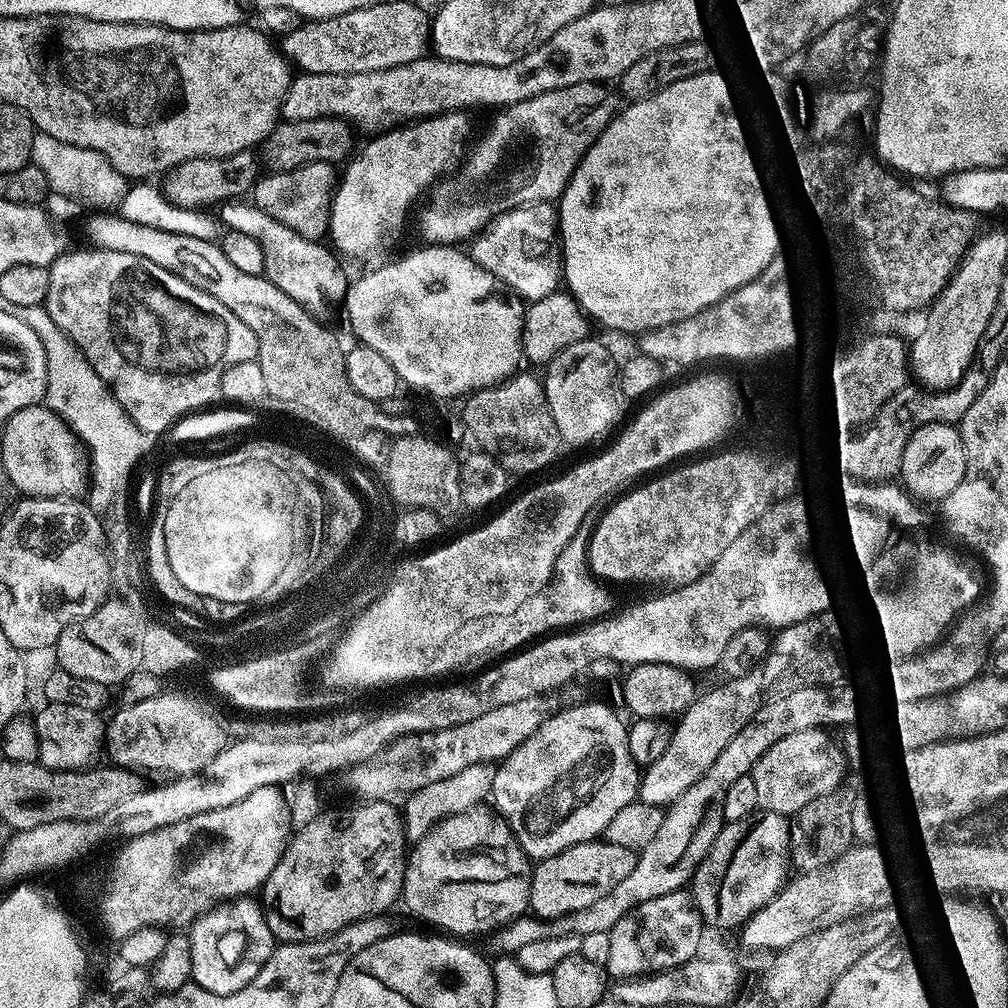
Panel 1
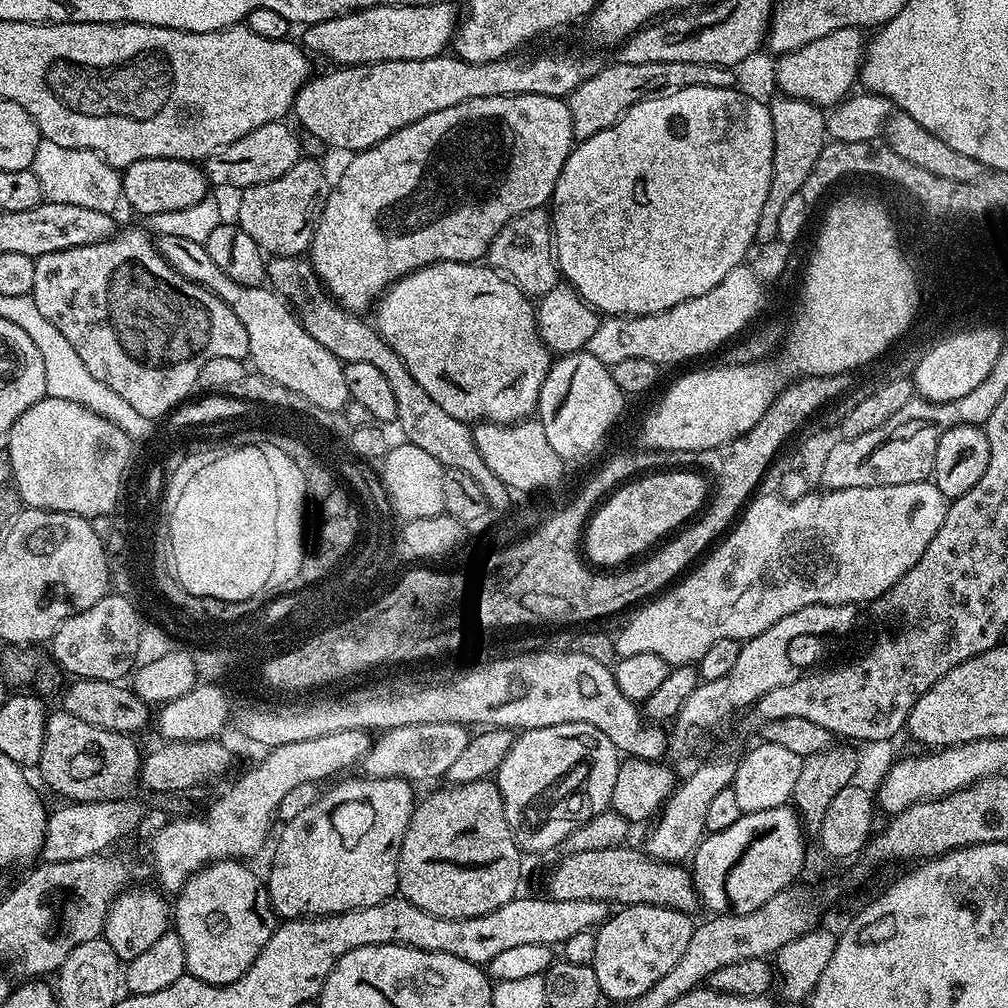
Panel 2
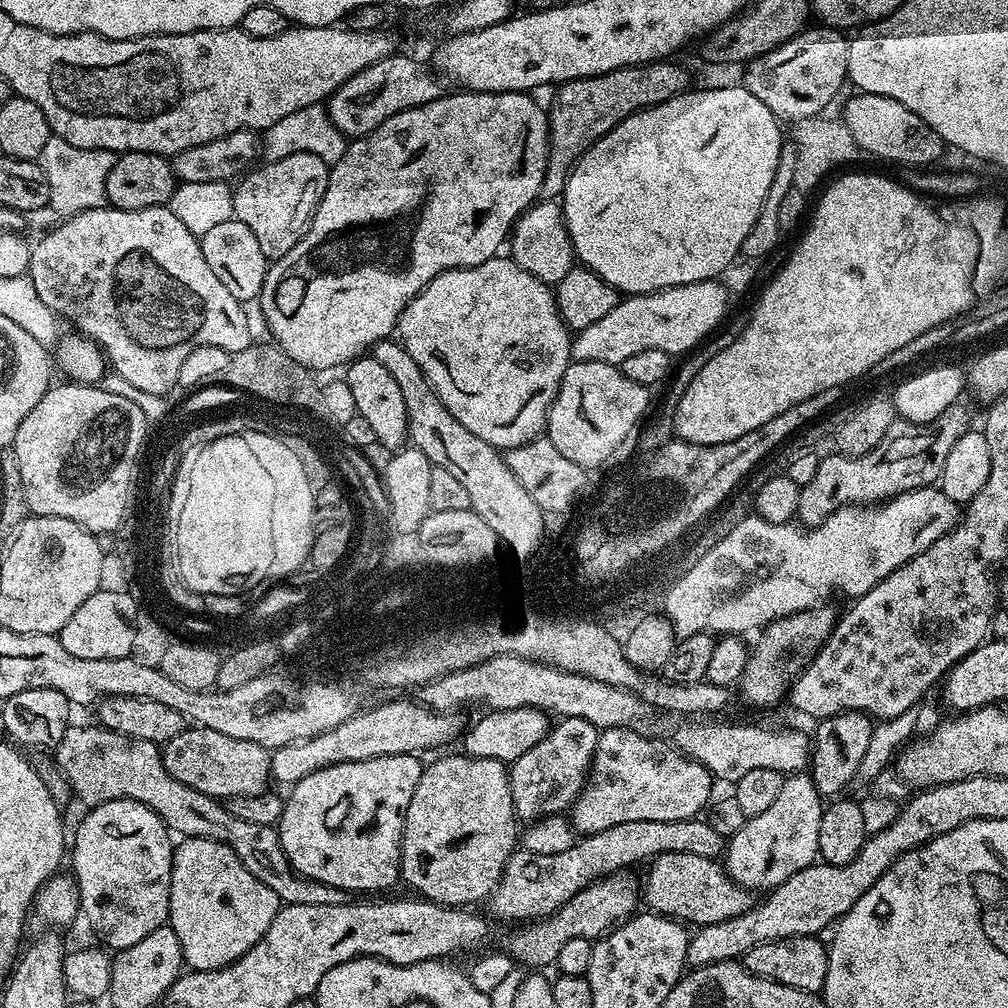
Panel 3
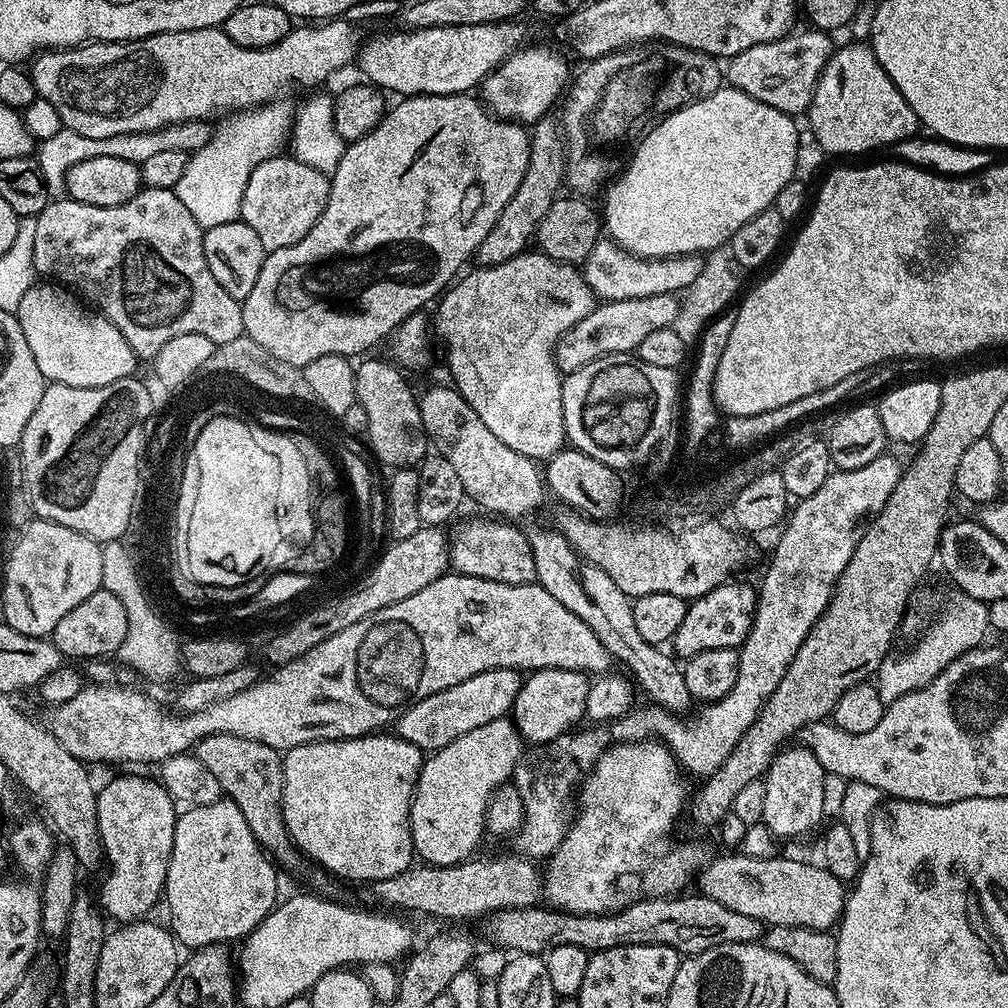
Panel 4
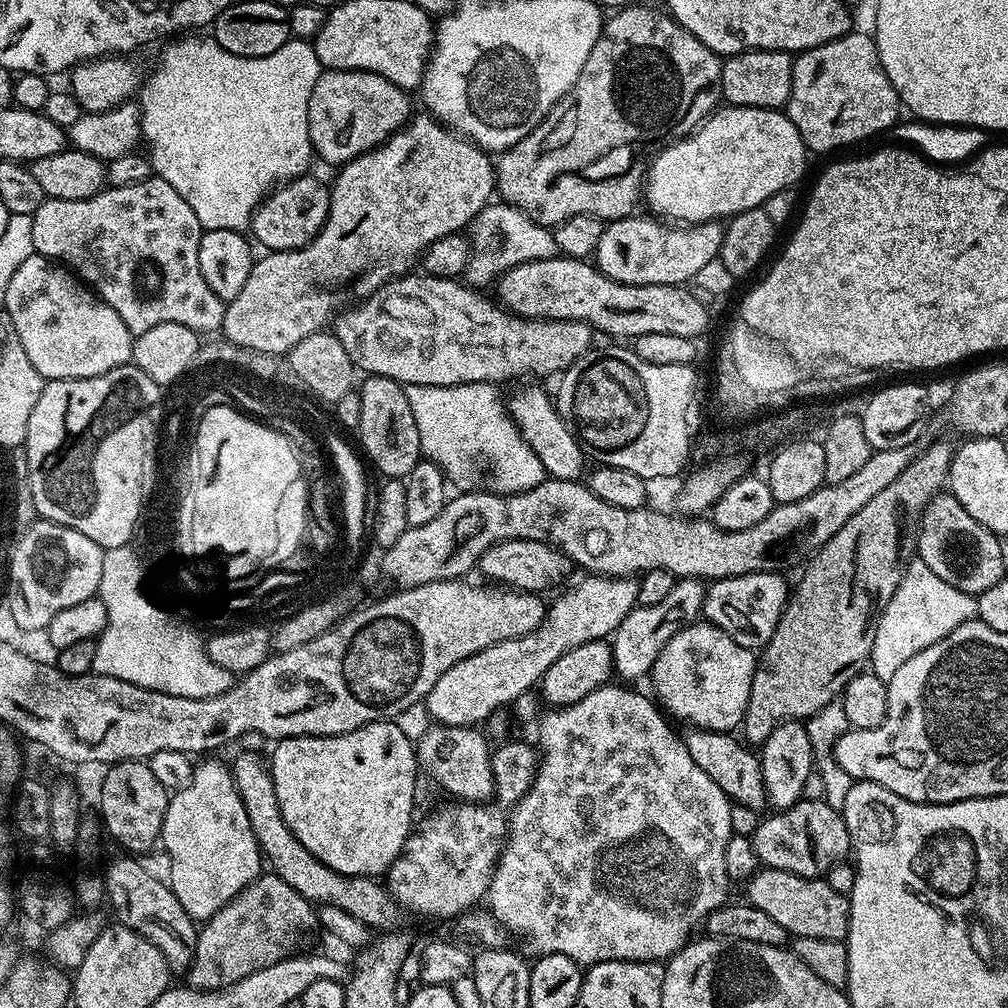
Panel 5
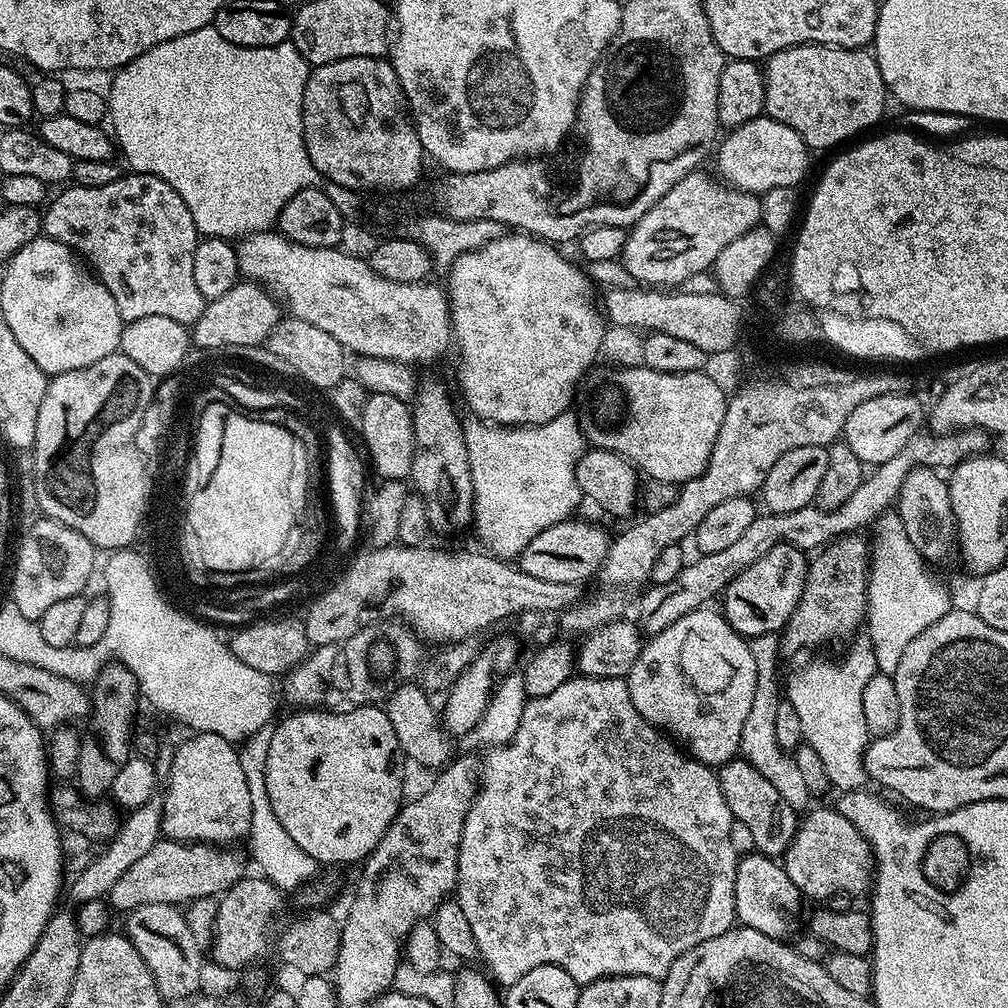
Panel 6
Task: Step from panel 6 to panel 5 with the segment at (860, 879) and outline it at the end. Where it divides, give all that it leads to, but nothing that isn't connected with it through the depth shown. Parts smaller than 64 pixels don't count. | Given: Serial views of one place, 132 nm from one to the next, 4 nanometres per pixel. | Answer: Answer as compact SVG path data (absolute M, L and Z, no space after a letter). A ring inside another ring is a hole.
M801 798L793 808L772 815L776 816L765 815L761 819L756 833L750 838L759 863L765 868L777 868L802 878L810 878L817 873L827 873L828 869L841 863L851 853L852 839L846 830L843 815L823 799Z

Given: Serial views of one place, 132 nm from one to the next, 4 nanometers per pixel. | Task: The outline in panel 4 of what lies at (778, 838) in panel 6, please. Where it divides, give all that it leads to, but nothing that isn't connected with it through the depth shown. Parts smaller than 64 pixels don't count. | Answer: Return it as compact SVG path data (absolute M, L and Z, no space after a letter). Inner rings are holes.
M533 531L530 539L536 567L535 583L543 586L553 598L562 602L562 606L566 606L566 610L570 610L570 614L578 614L578 618L582 618L582 622L586 622L586 626L594 630L598 642L606 646L609 656L613 661L620 663L621 660L632 671L631 679L638 685L641 693L644 691L652 699L649 701L655 707L664 708L673 714L691 713L694 701L690 690L686 690L683 667L675 655L669 654L663 647L646 642L646 638L638 634L632 613L632 600L622 594L622 590L614 586L614 582L610 582L610 574L606 574L606 570L601 568L580 568L581 557L576 555L572 545L559 531Z

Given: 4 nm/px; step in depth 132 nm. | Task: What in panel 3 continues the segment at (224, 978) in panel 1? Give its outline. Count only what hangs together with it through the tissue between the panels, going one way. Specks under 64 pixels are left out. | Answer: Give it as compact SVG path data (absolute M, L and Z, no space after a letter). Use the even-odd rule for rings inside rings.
M189 836L175 845L172 853L172 881L170 882L170 910L168 924L178 934L178 946L182 946L185 965L193 972L209 972L233 964L250 946L254 946L270 930L270 922L280 913L282 905L278 894L258 882L250 870L234 854L229 844L214 838Z

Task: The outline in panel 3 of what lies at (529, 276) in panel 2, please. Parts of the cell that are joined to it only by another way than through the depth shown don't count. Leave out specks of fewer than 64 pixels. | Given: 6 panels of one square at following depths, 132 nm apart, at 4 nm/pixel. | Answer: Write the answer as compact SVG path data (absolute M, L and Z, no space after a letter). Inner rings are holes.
M540 198L532 207L527 208L515 224L510 233L510 259L522 270L534 274L543 284L555 286L574 266L574 253L570 234L566 230L563 207L555 199Z

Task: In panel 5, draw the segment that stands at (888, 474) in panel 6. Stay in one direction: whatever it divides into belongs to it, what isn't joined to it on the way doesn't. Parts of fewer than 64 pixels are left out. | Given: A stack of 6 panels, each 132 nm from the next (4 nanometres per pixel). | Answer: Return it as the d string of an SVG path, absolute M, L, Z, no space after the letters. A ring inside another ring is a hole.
M677 579L676 585L666 594L662 602L654 606L641 605L635 607L622 620L612 636L613 671L619 678L640 680L649 675L658 658L658 654L683 628L697 623L698 617L704 610L704 594L706 588L699 580Z

